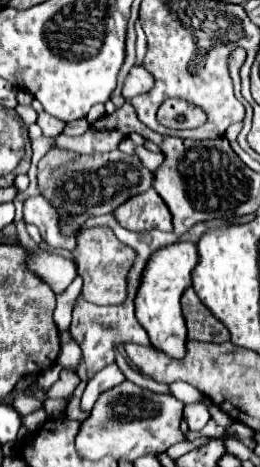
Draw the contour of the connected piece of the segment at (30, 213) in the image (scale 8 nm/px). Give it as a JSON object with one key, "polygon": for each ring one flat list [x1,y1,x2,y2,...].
{"polygon":[[27,196,23,202,23,220,27,224,33,224,39,228,43,242,49,248,63,248,63,250,75,250,75,236,63,236,59,228,59,214,55,208,37,196]]}

